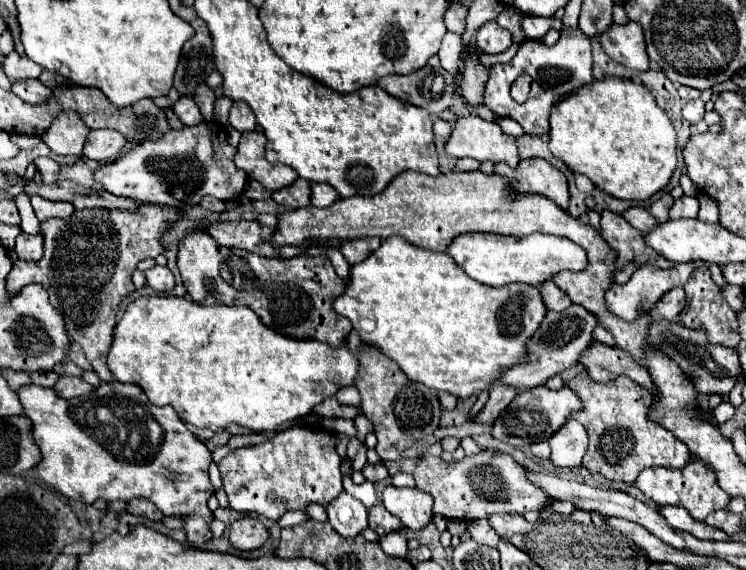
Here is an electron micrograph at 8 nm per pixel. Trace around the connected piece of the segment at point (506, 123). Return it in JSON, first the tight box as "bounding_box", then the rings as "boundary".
{"bounding_box":[495,118,525,136],"boundary":[[[497,118],[495,122],[497,122],[499,126],[503,126],[503,128],[507,130],[507,134],[511,134],[511,136],[523,136],[523,134],[525,134],[525,130],[521,128],[521,124],[515,122],[513,118]]]}

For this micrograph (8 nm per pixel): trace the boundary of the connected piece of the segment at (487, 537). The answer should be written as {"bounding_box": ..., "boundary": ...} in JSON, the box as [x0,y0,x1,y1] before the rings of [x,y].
{"bounding_box":[467,520,501,546],"boundary":[[[487,520],[483,522],[469,522],[467,526],[471,538],[479,544],[485,544],[485,546],[497,546],[497,542],[501,540],[501,536],[491,528],[491,524]]]}

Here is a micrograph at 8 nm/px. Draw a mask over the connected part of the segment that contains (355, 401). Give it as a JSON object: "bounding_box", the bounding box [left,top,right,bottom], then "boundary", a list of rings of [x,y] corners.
{"bounding_box":[335,386,359,406],"boundary":[[[345,386],[335,398],[347,406],[359,406],[359,390],[355,390],[355,386]]]}

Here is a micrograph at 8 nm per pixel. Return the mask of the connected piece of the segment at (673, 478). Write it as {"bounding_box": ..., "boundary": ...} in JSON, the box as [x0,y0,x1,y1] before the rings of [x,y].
{"bounding_box":[635,460,729,520],"boundary":[[[693,460],[689,462],[685,468],[681,470],[671,470],[671,468],[645,468],[637,480],[635,486],[649,496],[653,502],[665,506],[683,506],[691,512],[691,516],[695,520],[705,520],[707,514],[715,512],[715,510],[723,510],[729,504],[727,494],[719,488],[717,480],[715,480],[715,472],[703,462],[703,460]]]}

